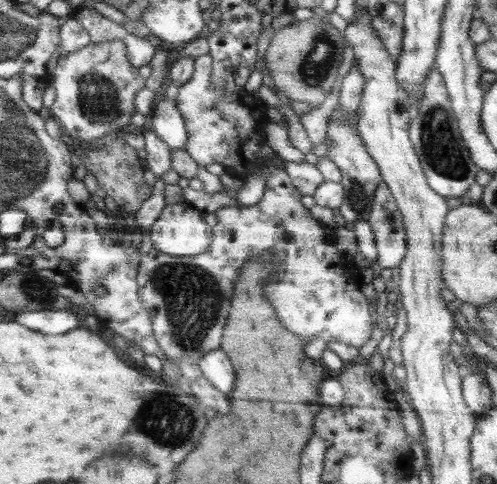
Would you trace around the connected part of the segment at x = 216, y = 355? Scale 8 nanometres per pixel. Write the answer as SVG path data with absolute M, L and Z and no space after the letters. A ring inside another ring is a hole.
M221 349L206 352L197 362L201 374L220 392L228 396L235 385L235 370L228 355Z

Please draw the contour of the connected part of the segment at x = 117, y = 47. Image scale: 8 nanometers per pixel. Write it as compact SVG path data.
M121 39L90 42L76 52L60 56L53 71L56 98L47 112L57 119L62 131L90 142L106 134L122 133L122 128L130 124L136 112L134 99L144 88L144 78L134 66L130 72L126 46Z

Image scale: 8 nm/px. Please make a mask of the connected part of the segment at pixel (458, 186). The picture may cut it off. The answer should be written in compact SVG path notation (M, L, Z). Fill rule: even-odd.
M431 70L426 77L424 99L409 122L409 139L417 153L429 187L439 195L463 197L475 183L479 168L474 164L461 137L461 130L443 76L437 70Z

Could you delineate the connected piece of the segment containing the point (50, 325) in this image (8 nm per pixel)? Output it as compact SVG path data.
M53 308L39 311L26 311L17 313L15 321L26 324L26 328L34 328L46 334L64 334L68 330L78 328L78 316L72 314L70 309L54 310Z

